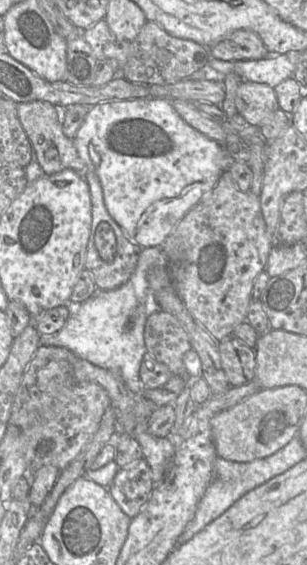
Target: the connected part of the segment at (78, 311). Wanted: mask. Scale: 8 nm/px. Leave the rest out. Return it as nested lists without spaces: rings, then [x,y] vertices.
[[[161,247],[143,248],[135,271],[130,279],[115,290],[97,290],[79,305],[71,305],[72,313],[61,330],[40,335],[45,346],[59,346],[72,351],[78,358],[120,375],[133,394],[142,394],[146,389],[139,370],[147,352],[144,341],[144,326],[150,314],[149,271],[164,262]]]

